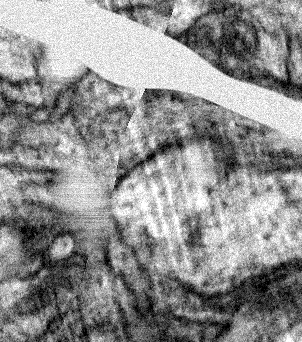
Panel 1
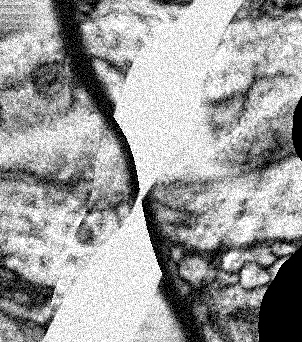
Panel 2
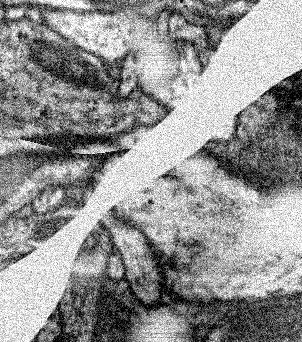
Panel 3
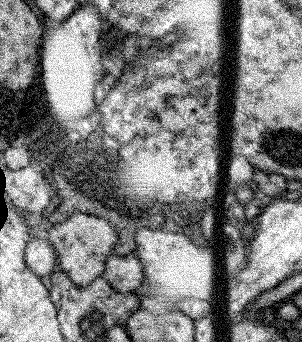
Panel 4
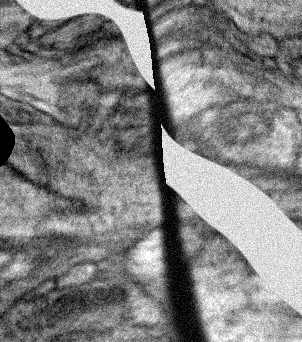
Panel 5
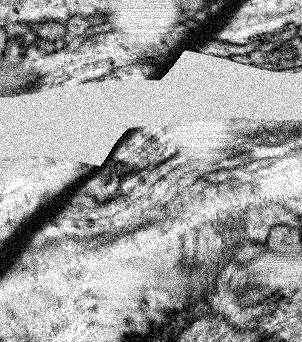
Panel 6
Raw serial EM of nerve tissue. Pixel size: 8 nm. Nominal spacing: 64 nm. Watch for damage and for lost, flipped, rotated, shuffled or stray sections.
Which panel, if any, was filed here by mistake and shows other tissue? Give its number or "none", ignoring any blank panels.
4

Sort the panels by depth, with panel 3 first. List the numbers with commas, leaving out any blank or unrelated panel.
3, 5, 1, 6, 2

